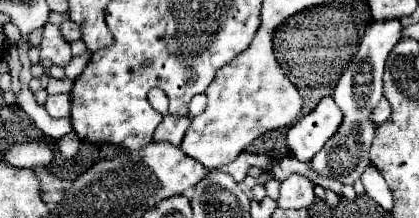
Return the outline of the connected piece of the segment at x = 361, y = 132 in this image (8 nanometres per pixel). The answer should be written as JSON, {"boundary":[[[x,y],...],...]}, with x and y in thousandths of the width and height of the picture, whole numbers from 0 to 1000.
{"boundary":[[[924,83],[914,101],[881,101],[871,165],[847,239],[847,266],[828,294],[828,321],[814,339],[795,459],[819,505],[819,587],[776,661],[776,679],[742,734],[742,761],[766,798],[809,826],[814,844],[842,844],[857,826],[866,780],[885,752],[881,743],[881,670],[895,615],[895,578],[885,569],[885,505],[900,486],[900,468],[914,450],[914,321],[919,275],[933,239],[933,220],[952,193],[962,119],[947,83]]]}

